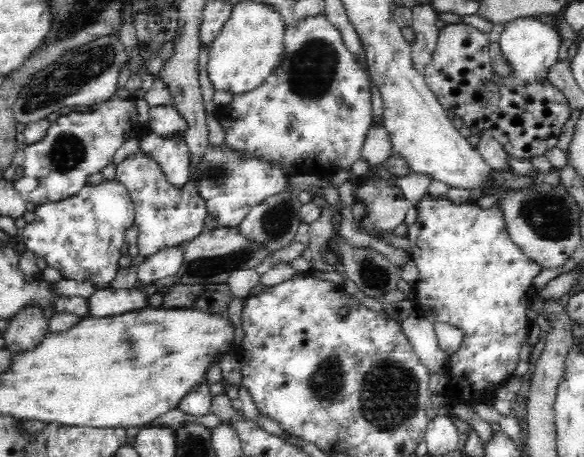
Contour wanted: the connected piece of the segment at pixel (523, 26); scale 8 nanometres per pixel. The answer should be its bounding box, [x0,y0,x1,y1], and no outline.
[499,16,563,81]

